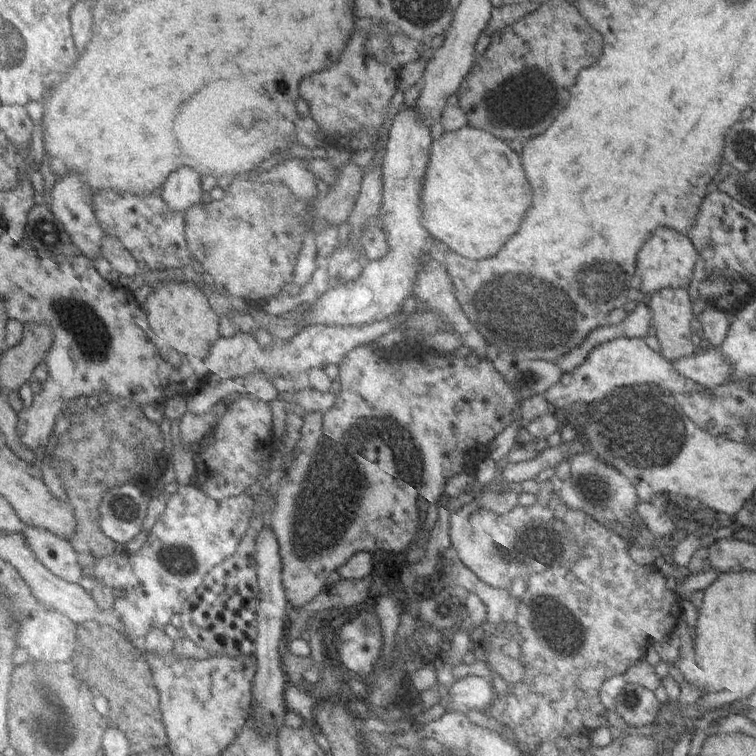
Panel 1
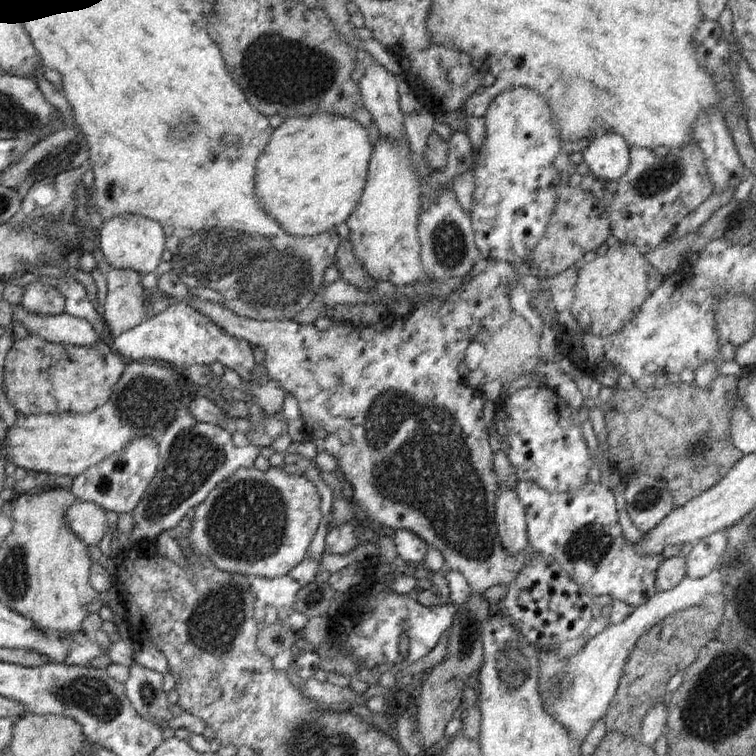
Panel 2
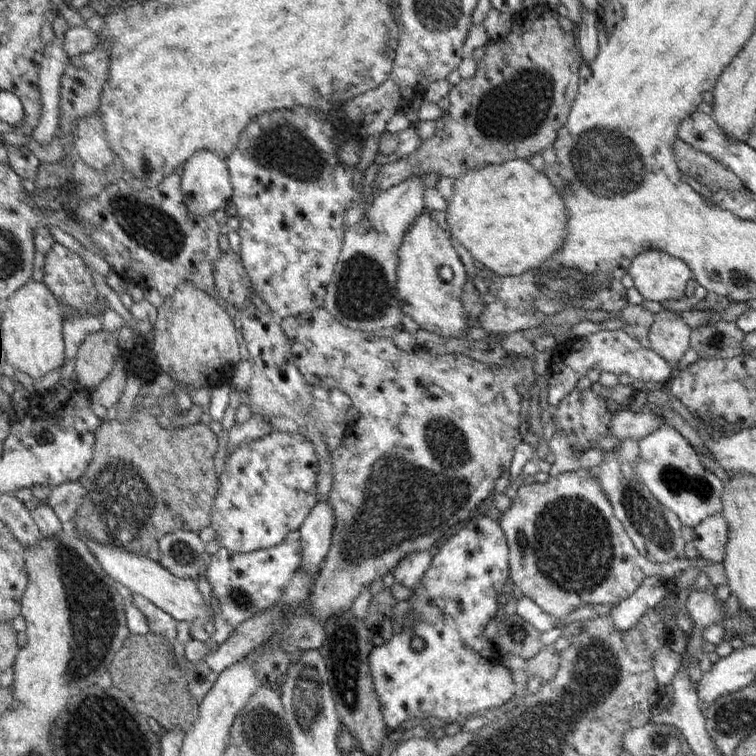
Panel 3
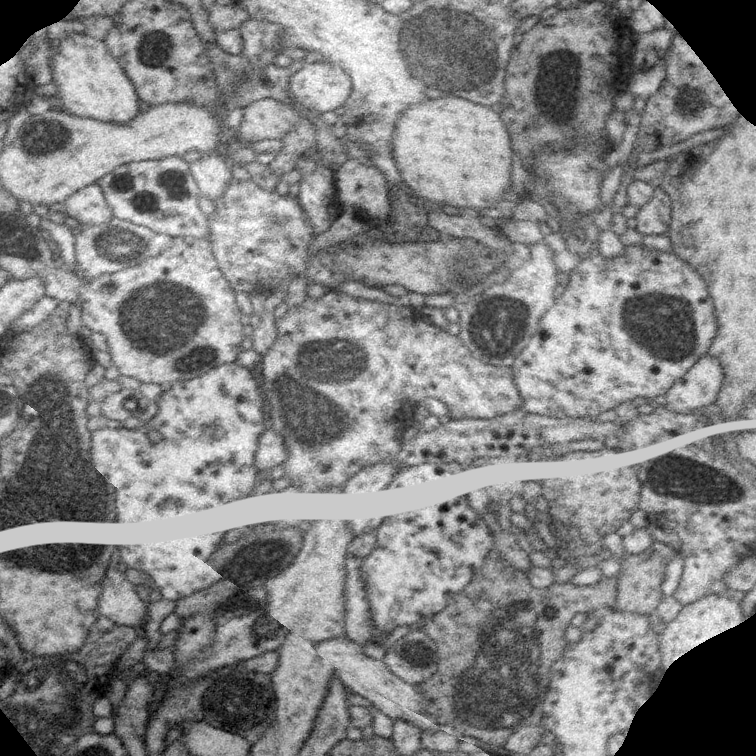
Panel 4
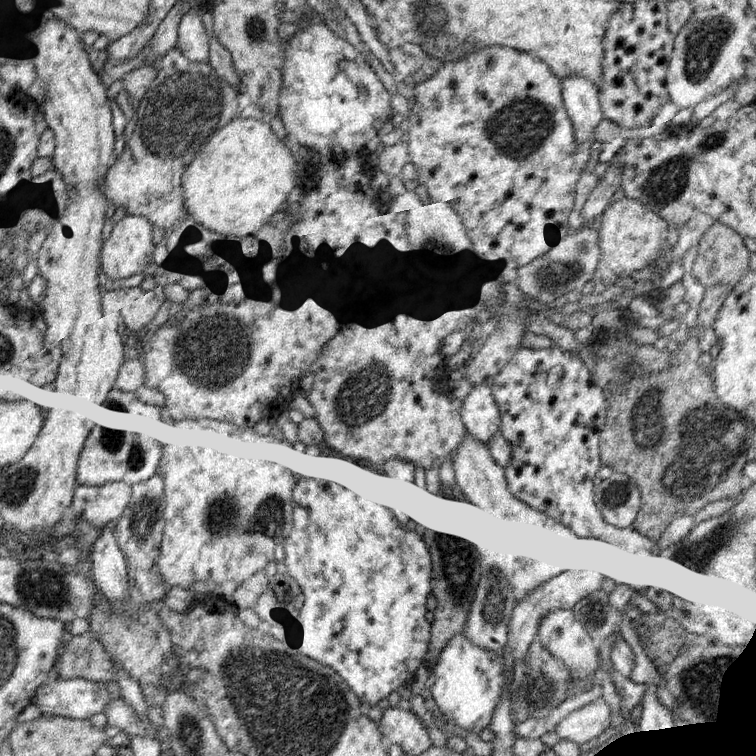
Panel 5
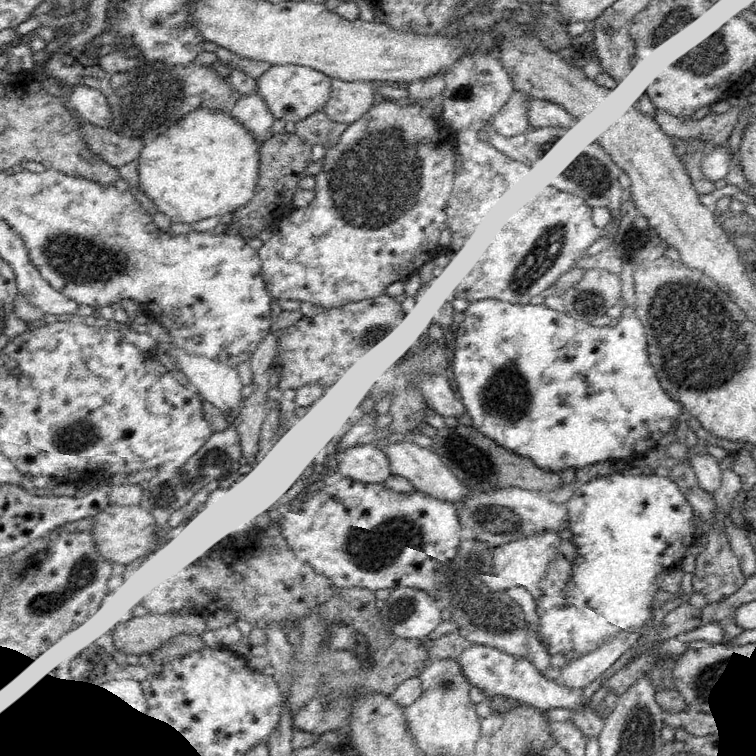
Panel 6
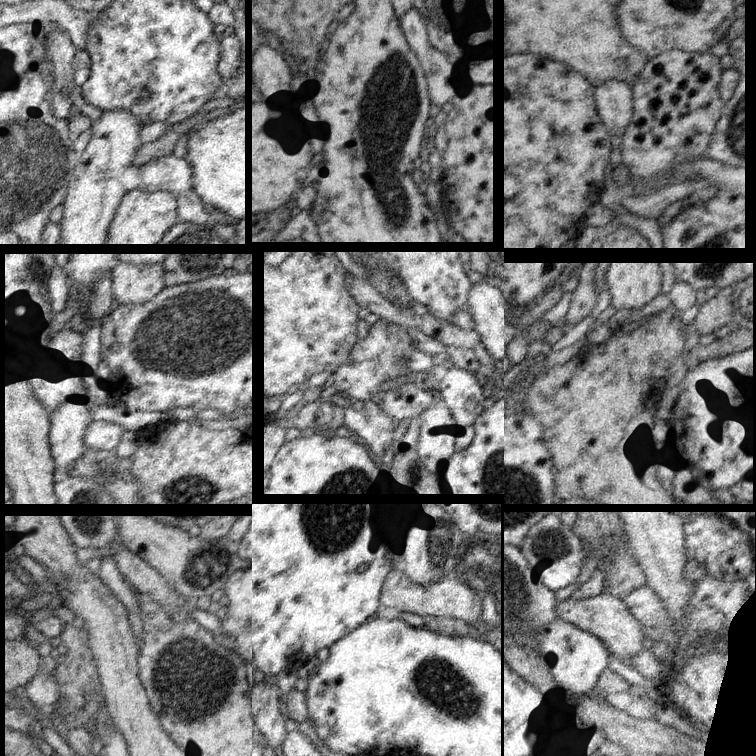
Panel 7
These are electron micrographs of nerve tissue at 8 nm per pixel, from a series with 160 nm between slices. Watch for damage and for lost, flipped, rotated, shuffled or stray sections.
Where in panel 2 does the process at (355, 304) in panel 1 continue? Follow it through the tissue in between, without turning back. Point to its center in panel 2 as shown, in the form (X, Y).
(384, 231)

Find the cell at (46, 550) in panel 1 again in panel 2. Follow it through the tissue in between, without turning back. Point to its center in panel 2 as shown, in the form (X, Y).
(705, 557)

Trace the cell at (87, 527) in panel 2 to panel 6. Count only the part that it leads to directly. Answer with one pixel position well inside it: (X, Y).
(512, 120)

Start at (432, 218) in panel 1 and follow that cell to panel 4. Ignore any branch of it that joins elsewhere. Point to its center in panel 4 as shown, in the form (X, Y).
(452, 151)

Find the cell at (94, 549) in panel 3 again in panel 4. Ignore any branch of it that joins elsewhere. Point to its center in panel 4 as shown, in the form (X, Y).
(341, 659)

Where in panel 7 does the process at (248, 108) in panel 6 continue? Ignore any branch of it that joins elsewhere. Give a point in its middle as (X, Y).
(172, 175)

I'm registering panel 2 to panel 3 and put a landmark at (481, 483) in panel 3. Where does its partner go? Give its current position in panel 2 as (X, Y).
(342, 460)

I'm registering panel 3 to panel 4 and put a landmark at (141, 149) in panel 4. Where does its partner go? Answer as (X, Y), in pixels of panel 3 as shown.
(716, 456)

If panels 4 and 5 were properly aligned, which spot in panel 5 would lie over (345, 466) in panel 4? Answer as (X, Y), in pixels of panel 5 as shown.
(460, 445)

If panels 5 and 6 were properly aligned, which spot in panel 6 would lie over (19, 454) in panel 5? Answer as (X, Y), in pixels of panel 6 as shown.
(504, 12)

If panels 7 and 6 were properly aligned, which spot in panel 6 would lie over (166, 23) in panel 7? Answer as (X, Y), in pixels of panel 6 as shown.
(124, 8)

